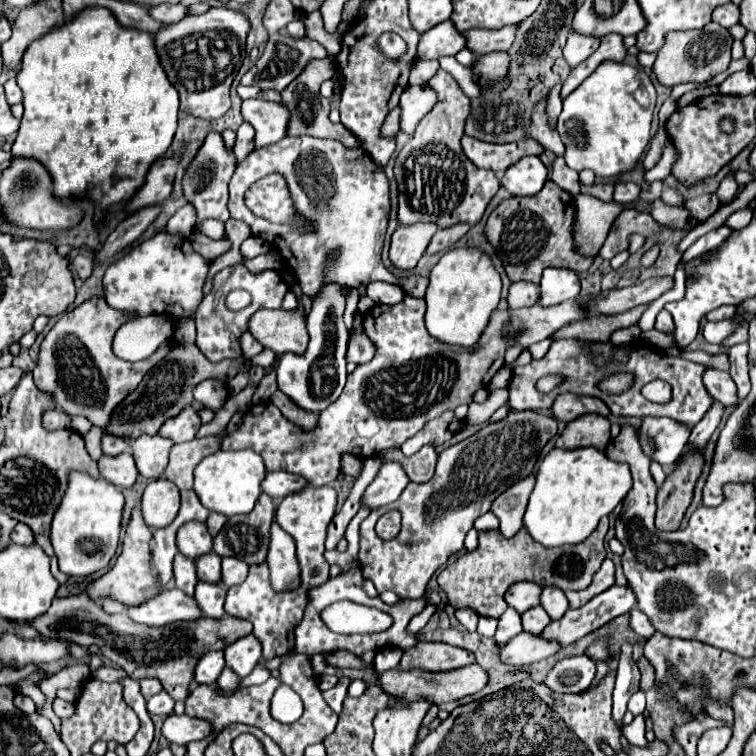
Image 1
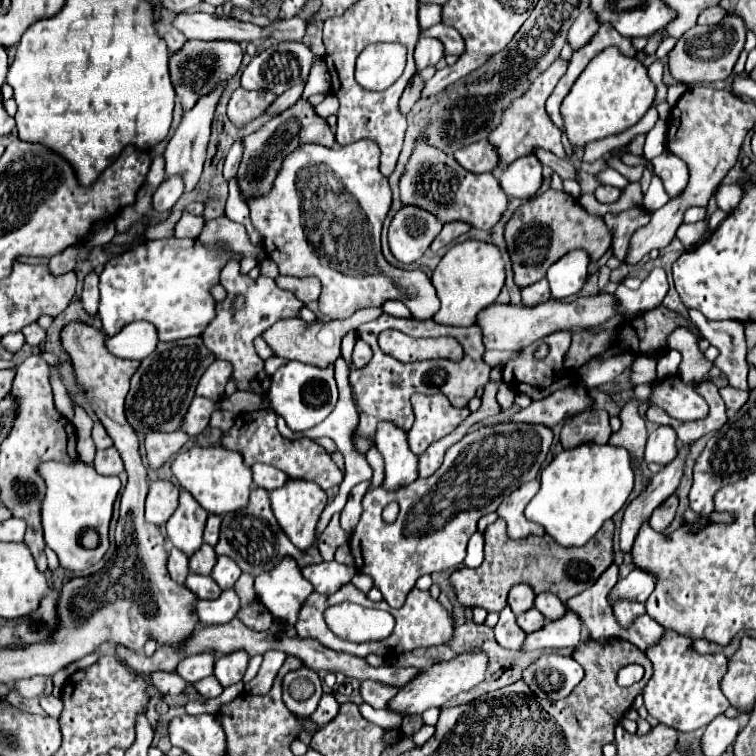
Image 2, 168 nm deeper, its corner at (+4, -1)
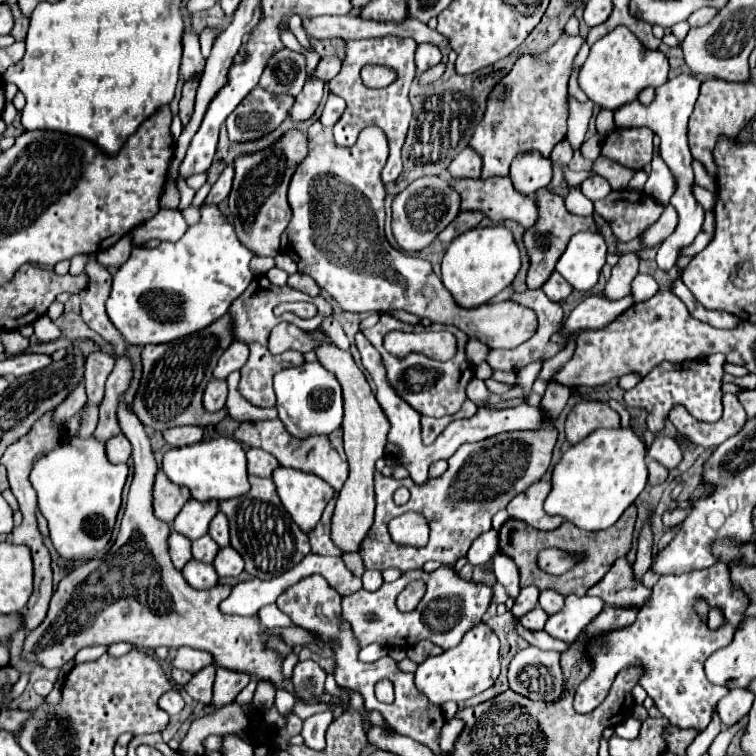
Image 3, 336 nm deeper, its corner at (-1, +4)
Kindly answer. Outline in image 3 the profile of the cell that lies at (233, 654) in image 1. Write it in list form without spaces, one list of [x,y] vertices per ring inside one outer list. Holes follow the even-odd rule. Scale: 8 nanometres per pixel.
[[[226,668],[216,670],[216,682],[214,682],[214,696],[212,696],[212,706],[222,708],[230,702],[236,700],[236,696],[248,686],[250,676],[248,674],[238,674]]]

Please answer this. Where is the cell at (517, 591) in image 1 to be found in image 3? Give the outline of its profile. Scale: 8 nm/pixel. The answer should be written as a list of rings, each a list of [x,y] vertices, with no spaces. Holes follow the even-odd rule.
[[[528,586],[528,588],[522,588],[516,602],[514,602],[514,608],[512,608],[512,614],[516,618],[522,618],[526,612],[534,610],[538,606],[538,596],[540,596],[540,590],[536,586]]]

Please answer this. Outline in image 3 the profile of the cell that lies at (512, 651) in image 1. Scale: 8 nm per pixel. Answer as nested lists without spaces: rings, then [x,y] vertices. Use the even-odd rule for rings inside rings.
[[[570,594],[566,598],[564,608],[550,616],[544,630],[554,636],[560,638],[564,642],[574,642],[578,638],[580,632],[586,630],[586,626],[604,610],[604,600],[600,598],[592,598],[592,596],[574,596]]]

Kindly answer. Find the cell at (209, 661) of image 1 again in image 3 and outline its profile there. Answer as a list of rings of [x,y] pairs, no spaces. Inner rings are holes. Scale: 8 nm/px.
[[[178,648],[176,652],[176,658],[172,660],[172,666],[174,668],[180,668],[180,670],[188,670],[188,672],[198,672],[200,668],[212,664],[212,656],[204,650],[194,650],[194,648]]]

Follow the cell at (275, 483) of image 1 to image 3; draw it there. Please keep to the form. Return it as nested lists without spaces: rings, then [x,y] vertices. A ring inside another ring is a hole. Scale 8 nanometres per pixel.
[[[250,448],[246,452],[246,458],[248,458],[248,472],[254,476],[270,478],[272,472],[278,468],[278,460],[272,454],[258,448]]]

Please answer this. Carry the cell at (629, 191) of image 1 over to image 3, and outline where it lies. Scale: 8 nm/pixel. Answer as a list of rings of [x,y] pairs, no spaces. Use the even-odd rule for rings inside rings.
[[[590,176],[590,178],[586,178],[584,182],[582,182],[582,194],[586,196],[586,198],[590,198],[592,202],[594,200],[602,200],[604,196],[608,196],[612,192],[612,188],[610,188],[610,184],[602,178],[602,176]]]

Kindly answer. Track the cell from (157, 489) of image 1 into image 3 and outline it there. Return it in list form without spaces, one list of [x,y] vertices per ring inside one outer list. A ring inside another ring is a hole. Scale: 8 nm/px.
[[[164,472],[156,474],[156,482],[154,482],[154,514],[156,514],[156,518],[172,524],[188,500],[190,500],[188,488],[170,482]]]

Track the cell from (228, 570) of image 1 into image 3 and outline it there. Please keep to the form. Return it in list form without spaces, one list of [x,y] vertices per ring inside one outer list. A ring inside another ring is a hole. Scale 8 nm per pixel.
[[[232,546],[220,548],[212,564],[218,576],[238,576],[244,570],[244,560]]]

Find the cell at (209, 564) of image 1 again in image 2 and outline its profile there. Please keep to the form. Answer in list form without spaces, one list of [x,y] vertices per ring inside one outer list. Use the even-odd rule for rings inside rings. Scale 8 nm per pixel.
[[[201,545],[201,549],[189,557],[189,569],[197,575],[211,575],[213,567],[215,567],[215,561],[217,561],[217,555],[213,551],[211,545]]]

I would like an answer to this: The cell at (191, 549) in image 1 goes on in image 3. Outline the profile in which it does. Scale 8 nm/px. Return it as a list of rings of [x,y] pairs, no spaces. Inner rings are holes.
[[[188,500],[188,504],[180,510],[180,514],[174,520],[174,530],[190,540],[196,540],[208,532],[208,526],[216,514],[218,514],[216,500],[208,502]]]

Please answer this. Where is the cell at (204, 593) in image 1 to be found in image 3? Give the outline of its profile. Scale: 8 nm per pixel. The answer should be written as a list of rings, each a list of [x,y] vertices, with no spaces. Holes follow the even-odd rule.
[[[194,558],[182,568],[182,574],[184,574],[186,582],[198,590],[206,590],[206,588],[212,588],[218,584],[218,576],[214,572],[214,566],[196,562]]]

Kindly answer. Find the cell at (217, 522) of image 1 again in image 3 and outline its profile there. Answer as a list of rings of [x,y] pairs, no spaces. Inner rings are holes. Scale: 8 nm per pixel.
[[[218,512],[218,516],[210,522],[210,530],[208,530],[208,534],[214,538],[214,542],[218,544],[218,546],[228,546],[230,544],[230,536],[228,536],[228,520],[226,520],[226,516],[222,514],[222,512]]]

